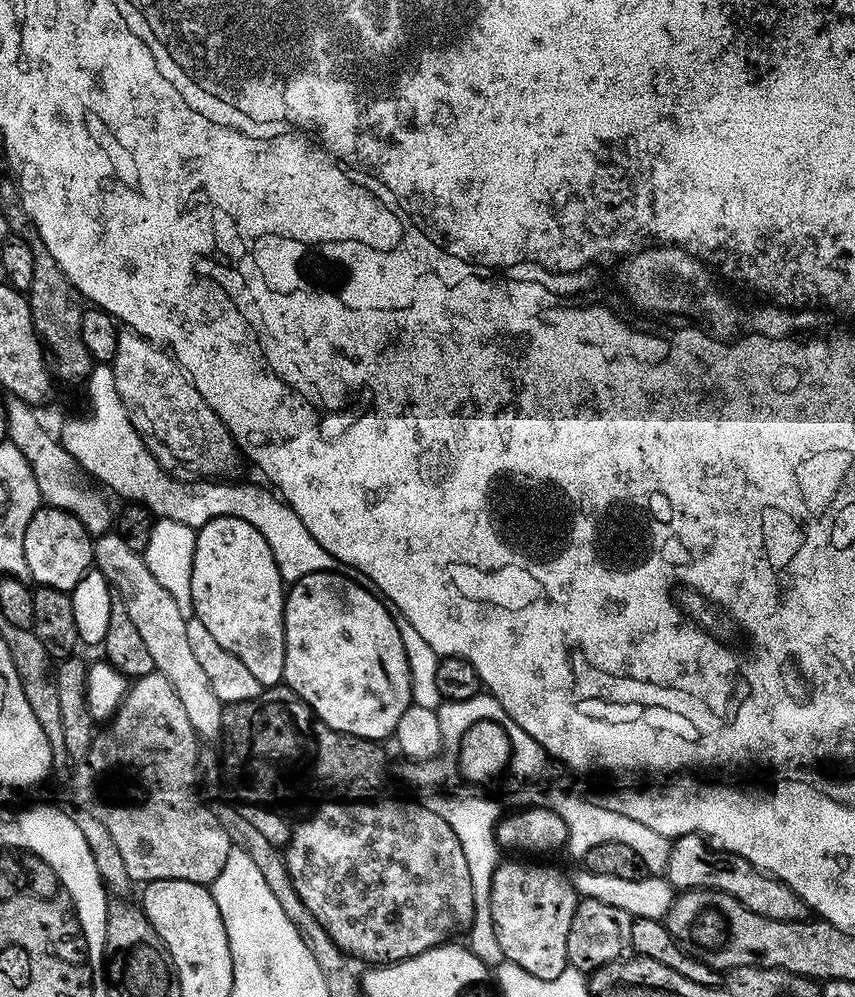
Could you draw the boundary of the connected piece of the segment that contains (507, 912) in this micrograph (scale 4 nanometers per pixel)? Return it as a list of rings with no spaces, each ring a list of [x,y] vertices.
[[[512,858],[497,863],[492,872],[488,908],[492,912],[492,932],[505,961],[516,963],[535,978],[554,979],[568,967],[566,938],[578,893],[571,879],[548,864],[527,864],[527,859]]]

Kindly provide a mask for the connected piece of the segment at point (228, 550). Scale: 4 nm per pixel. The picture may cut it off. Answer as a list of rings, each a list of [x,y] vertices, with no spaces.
[[[219,516],[197,531],[190,594],[195,619],[200,620],[223,648],[230,650],[234,658],[240,659],[250,669],[250,674],[258,678],[261,686],[276,686],[283,681],[286,581],[278,574],[278,566],[266,538],[262,538],[262,534],[258,534],[250,522],[242,522],[242,518],[233,516]]]

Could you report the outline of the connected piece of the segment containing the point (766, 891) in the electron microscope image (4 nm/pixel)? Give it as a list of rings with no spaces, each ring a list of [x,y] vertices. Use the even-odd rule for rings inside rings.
[[[696,834],[675,837],[671,846],[666,879],[672,883],[673,889],[717,888],[720,892],[730,894],[730,898],[738,898],[738,902],[742,902],[746,910],[754,910],[754,914],[762,914],[762,918],[774,918],[774,922],[809,919],[810,909],[804,905],[802,898],[798,898],[798,894],[794,894],[794,890],[790,890],[790,886],[758,870],[753,864],[746,862],[746,858],[717,850],[704,837]]]

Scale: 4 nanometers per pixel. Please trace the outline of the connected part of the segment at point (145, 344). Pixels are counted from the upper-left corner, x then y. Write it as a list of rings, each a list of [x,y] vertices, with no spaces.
[[[124,330],[120,332],[118,350],[110,367],[128,421],[169,476],[224,478],[227,472],[235,470],[238,449],[234,437],[165,349]]]

